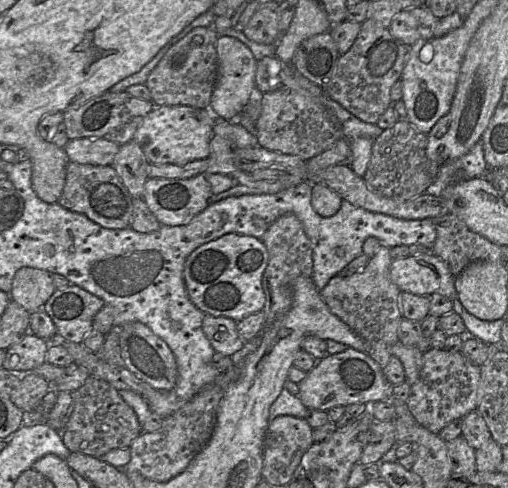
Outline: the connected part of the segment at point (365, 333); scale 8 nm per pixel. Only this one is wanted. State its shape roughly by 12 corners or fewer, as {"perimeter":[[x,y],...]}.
{"perimeter":[[381,245],[320,290],[384,369],[399,341],[399,288]]}

